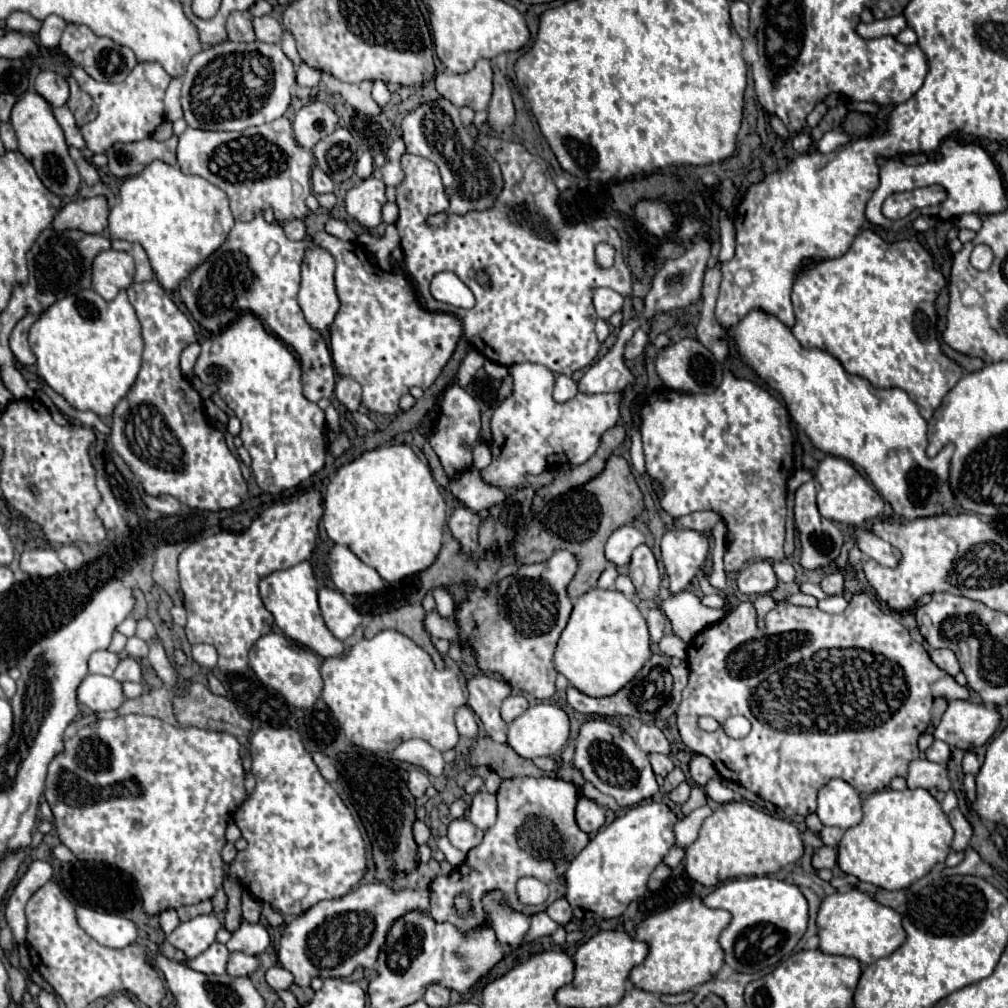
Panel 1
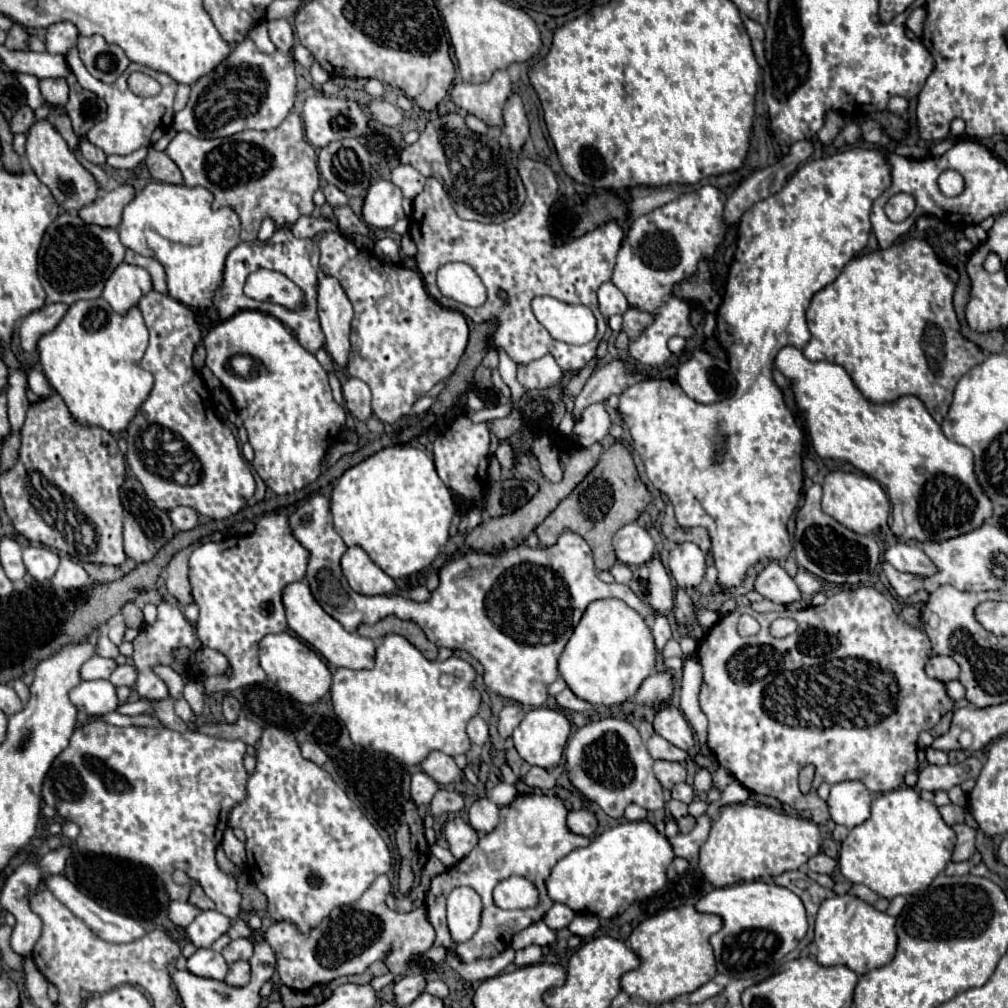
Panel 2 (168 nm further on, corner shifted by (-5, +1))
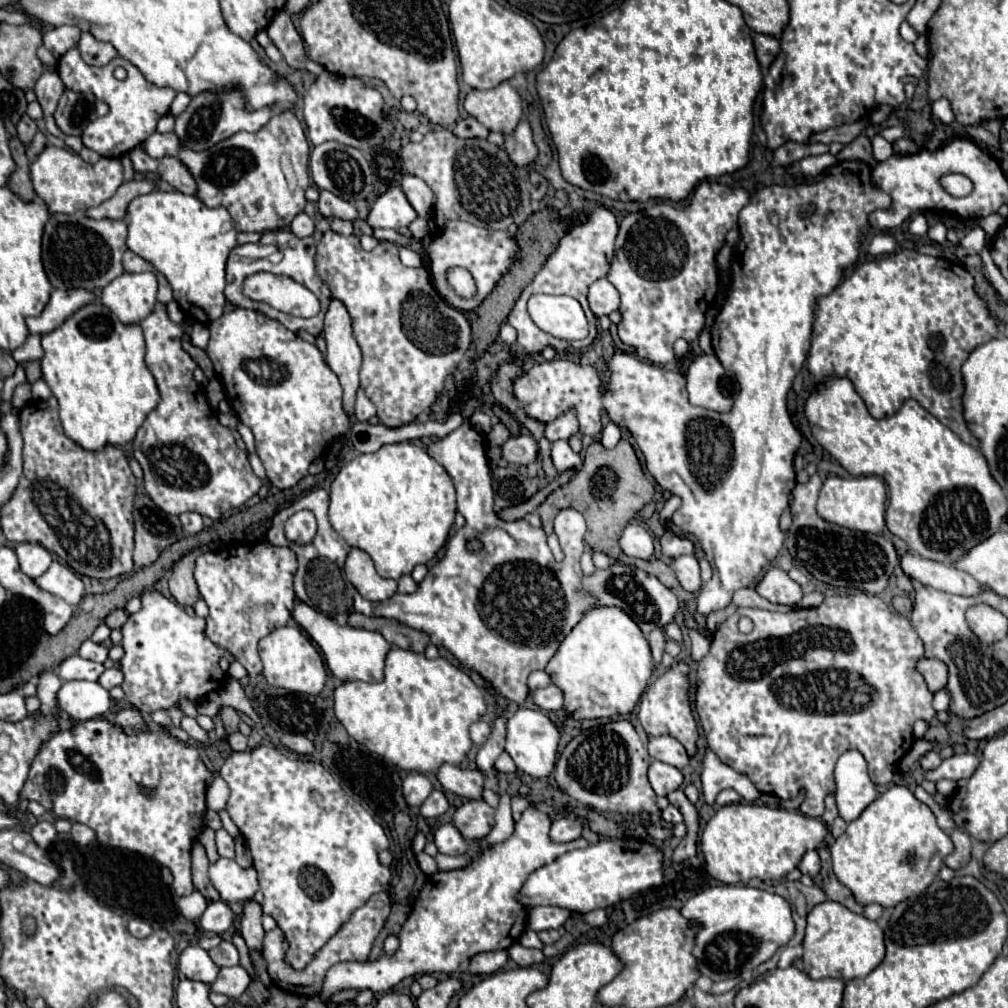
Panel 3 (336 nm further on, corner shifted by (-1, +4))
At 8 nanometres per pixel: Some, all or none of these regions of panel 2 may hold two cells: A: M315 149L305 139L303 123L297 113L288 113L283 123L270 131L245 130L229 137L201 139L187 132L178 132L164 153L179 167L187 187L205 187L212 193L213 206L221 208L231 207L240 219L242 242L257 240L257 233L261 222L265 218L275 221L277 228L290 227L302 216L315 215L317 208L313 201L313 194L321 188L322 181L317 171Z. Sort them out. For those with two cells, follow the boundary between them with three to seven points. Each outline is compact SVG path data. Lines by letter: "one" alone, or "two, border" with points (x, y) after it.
A: one

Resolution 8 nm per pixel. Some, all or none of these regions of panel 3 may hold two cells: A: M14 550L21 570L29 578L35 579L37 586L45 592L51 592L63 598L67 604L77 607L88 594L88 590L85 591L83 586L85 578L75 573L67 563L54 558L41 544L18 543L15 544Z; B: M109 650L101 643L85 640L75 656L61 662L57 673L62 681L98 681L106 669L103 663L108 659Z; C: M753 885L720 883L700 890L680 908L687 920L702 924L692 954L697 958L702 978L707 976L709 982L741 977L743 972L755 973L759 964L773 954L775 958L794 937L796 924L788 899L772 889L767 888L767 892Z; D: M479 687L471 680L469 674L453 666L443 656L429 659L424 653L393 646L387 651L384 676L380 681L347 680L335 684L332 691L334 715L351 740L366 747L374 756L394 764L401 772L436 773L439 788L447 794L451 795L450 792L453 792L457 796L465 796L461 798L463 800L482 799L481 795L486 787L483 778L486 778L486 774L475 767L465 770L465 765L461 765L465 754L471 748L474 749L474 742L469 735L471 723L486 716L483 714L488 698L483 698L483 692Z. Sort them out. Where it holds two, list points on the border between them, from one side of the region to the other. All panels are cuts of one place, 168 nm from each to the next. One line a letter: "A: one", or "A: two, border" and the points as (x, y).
A: two, border (53, 557), (47, 569), (35, 579)
B: two, border (76, 653), (87, 659), (93, 659), (102, 663)
C: one
D: two, border (460, 765), (444, 762), (436, 772)

